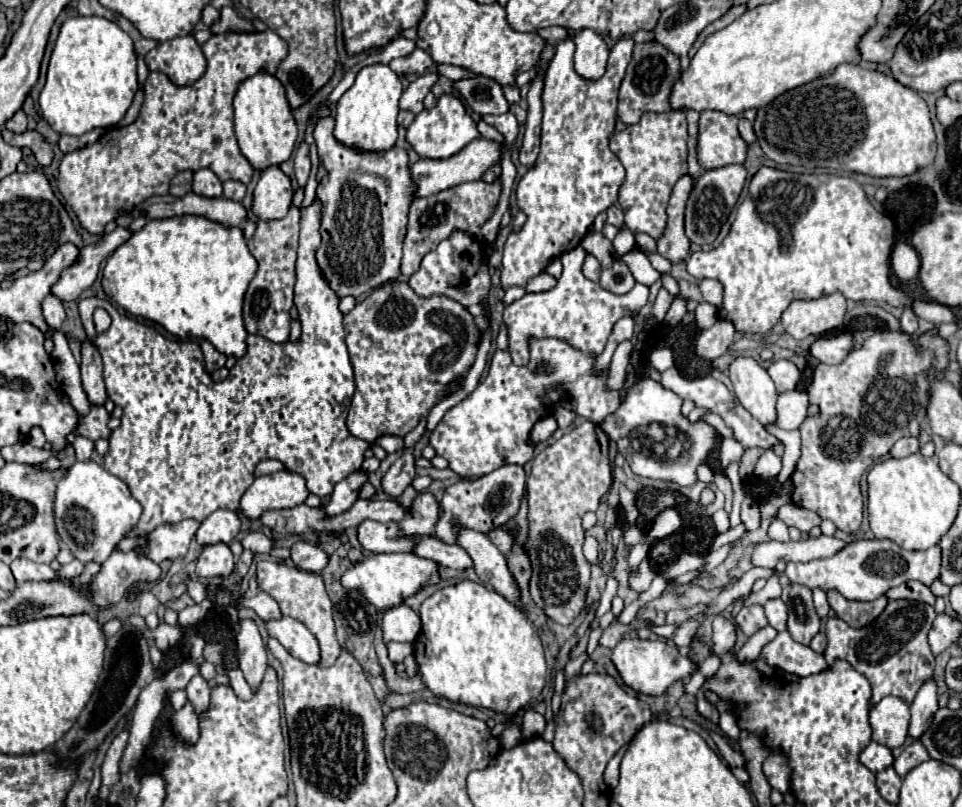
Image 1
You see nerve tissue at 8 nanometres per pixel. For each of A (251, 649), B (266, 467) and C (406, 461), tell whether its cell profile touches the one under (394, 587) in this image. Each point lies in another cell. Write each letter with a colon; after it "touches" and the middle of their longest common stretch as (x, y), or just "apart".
A: apart
B: apart
C: apart

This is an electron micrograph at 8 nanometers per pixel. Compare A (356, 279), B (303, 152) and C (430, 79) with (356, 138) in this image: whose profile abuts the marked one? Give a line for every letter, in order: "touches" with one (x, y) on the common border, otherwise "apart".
A: touches (352, 147)
B: apart
C: touches (399, 99)

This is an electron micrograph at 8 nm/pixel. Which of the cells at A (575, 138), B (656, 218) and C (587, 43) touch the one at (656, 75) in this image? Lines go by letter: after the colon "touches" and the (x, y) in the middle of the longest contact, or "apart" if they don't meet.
A: touches (622, 79)
B: touches (645, 113)
C: apart

